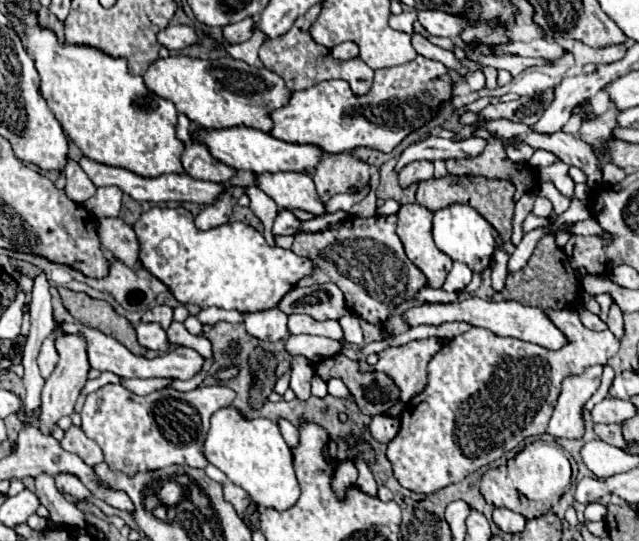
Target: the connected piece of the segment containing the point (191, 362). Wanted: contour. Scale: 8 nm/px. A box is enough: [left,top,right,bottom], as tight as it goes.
[52,298,204,380]

